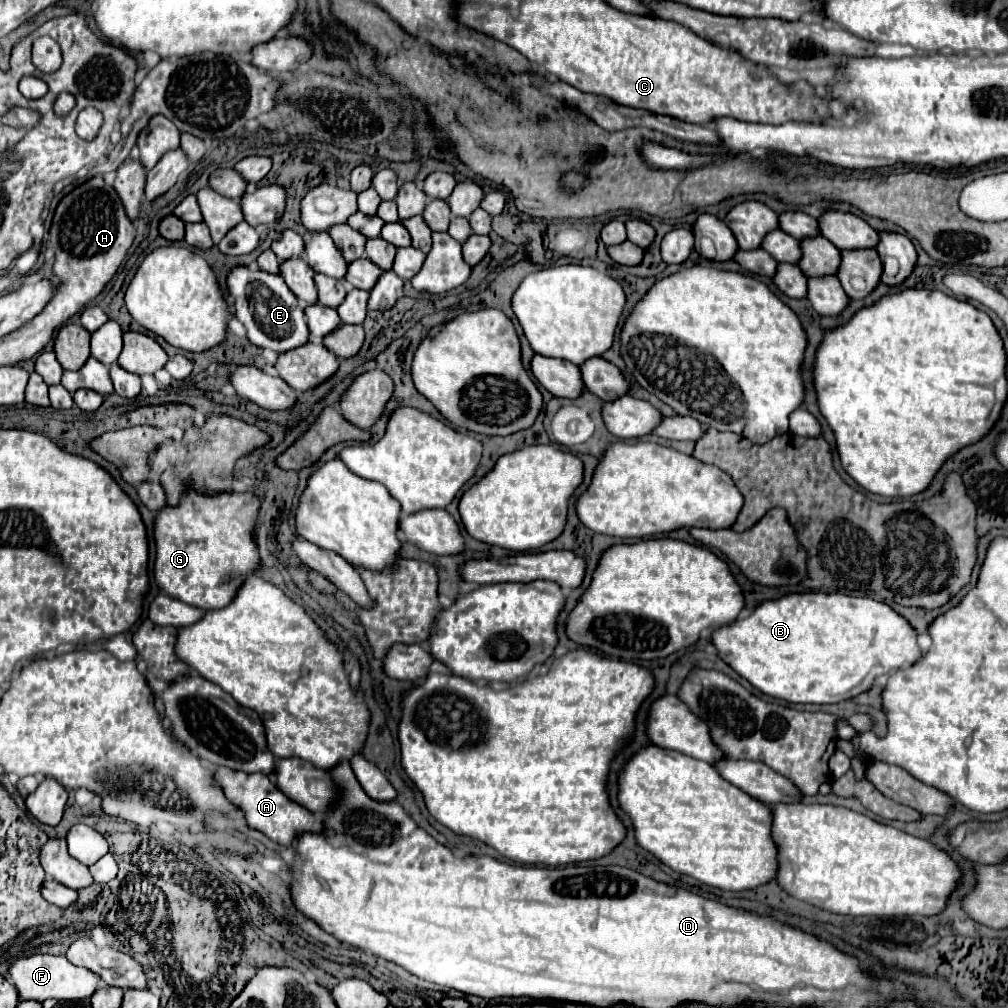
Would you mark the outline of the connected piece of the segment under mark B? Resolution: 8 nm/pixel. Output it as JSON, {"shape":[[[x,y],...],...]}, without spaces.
{"shape":[[[790,593],[782,599],[776,601],[766,601],[760,607],[754,609],[754,613],[748,619],[738,619],[726,627],[720,627],[714,631],[712,635],[712,643],[718,649],[718,655],[736,671],[740,673],[744,679],[748,679],[756,689],[760,689],[762,693],[776,697],[776,699],[784,699],[790,703],[816,703],[816,705],[824,705],[824,703],[840,703],[844,699],[852,699],[860,693],[866,693],[874,679],[880,675],[888,675],[904,665],[914,665],[918,659],[922,659],[922,649],[916,643],[916,633],[912,629],[912,625],[900,615],[896,613],[890,605],[870,599],[870,597],[848,597],[842,593]]]}

